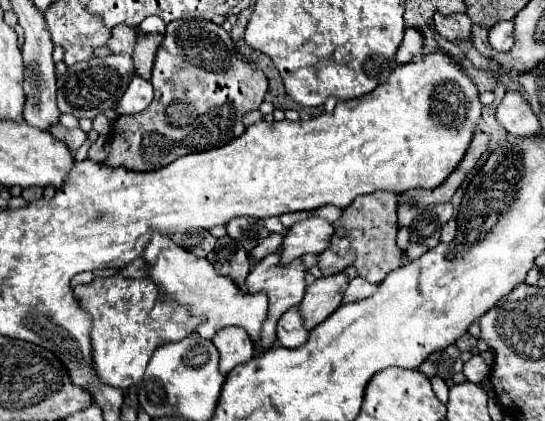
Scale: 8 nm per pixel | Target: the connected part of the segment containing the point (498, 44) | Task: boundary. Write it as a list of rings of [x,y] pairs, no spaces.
[[[496,22],[490,32],[488,32],[488,40],[490,40],[490,46],[494,50],[500,50],[500,52],[506,52],[512,48],[514,44],[514,22]]]

